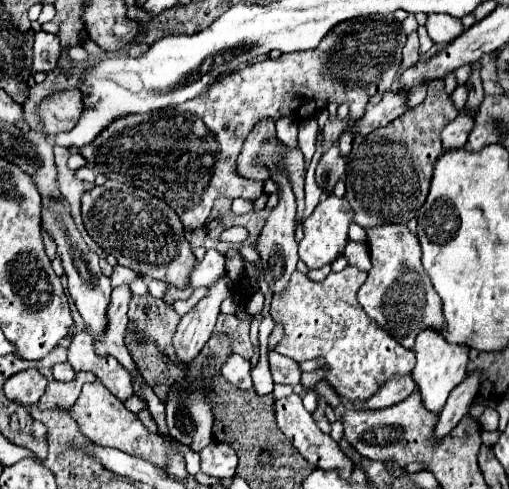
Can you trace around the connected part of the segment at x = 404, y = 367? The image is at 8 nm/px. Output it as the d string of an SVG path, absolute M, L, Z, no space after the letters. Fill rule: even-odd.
M348 265L340 273L330 273L320 283L314 283L304 273L296 271L292 275L290 285L286 287L286 291L278 297L272 297L272 307L270 307L272 319L284 323L284 335L286 335L276 345L276 351L282 353L282 355L292 357L294 361L308 361L308 359L314 359L314 357L324 357L326 367L328 367L326 379L334 385L336 393L342 399L350 399L354 403L374 395L376 389L380 389L396 373L412 375L412 365L416 365L416 355L414 355L412 349L404 349L388 333L384 333L378 327L372 327L372 321L368 319L368 315L364 313L364 309L356 301L356 291L360 289L360 285L364 281L366 281L366 273L362 273L354 265Z

